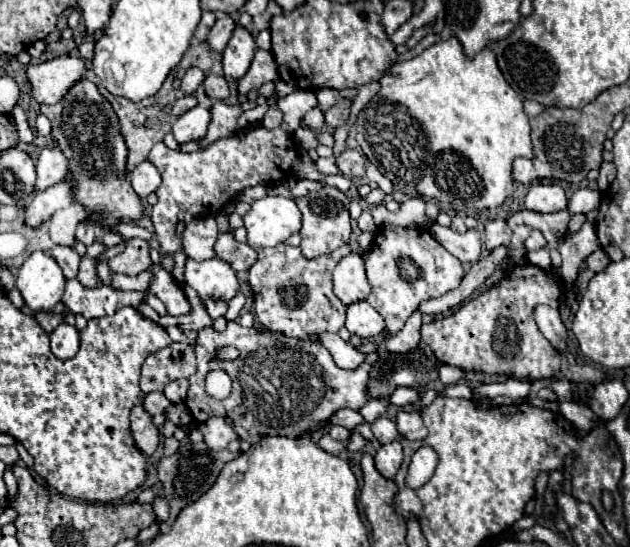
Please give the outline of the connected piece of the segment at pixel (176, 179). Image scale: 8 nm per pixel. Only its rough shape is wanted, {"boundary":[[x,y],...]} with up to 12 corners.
{"boundary":[[313,91],[279,99],[277,129],[245,129],[205,151],[155,143],[151,219],[175,255],[193,217],[245,187],[275,185],[297,151]]}

